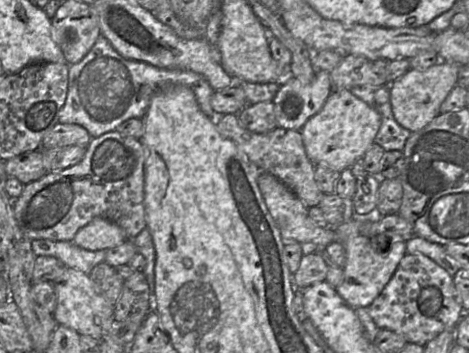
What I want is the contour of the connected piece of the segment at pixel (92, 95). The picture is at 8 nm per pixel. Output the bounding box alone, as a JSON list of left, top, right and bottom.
[58,34,224,138]

